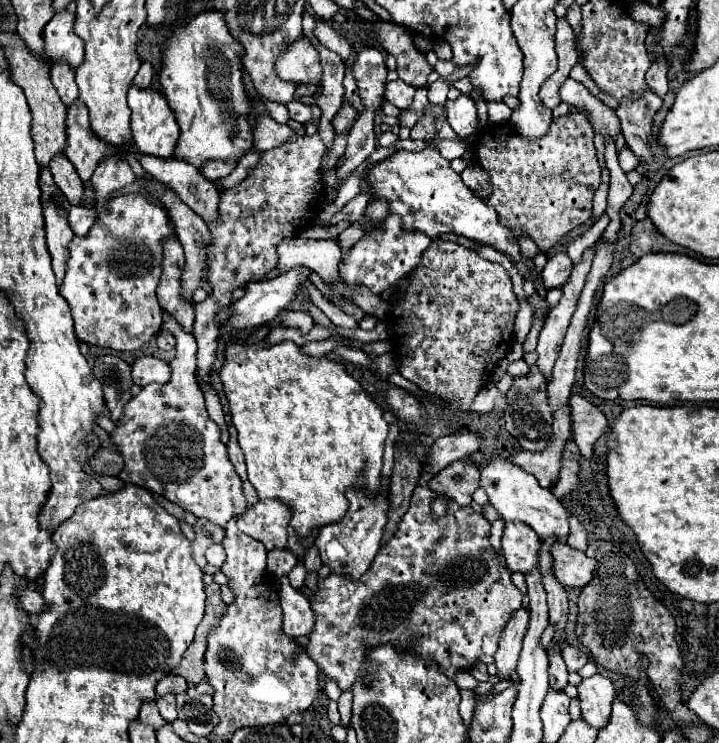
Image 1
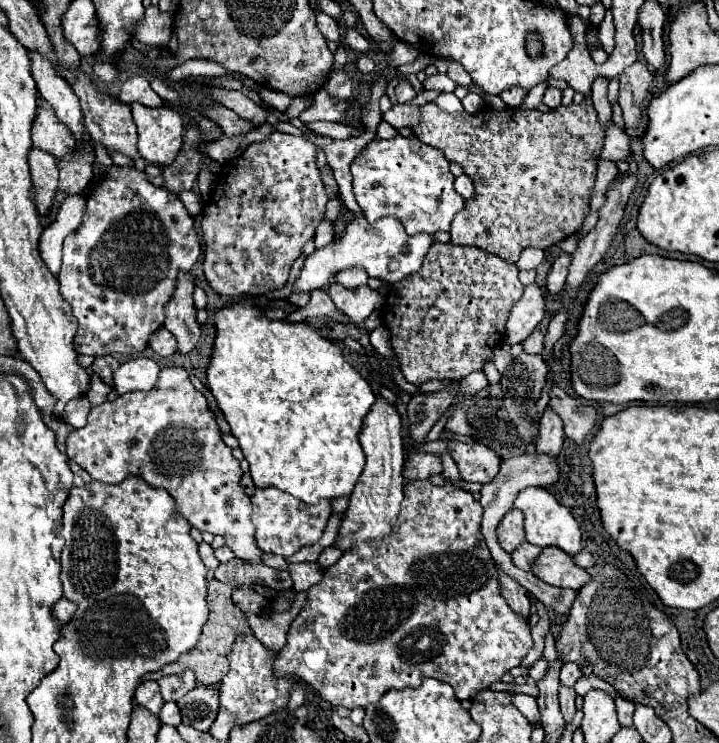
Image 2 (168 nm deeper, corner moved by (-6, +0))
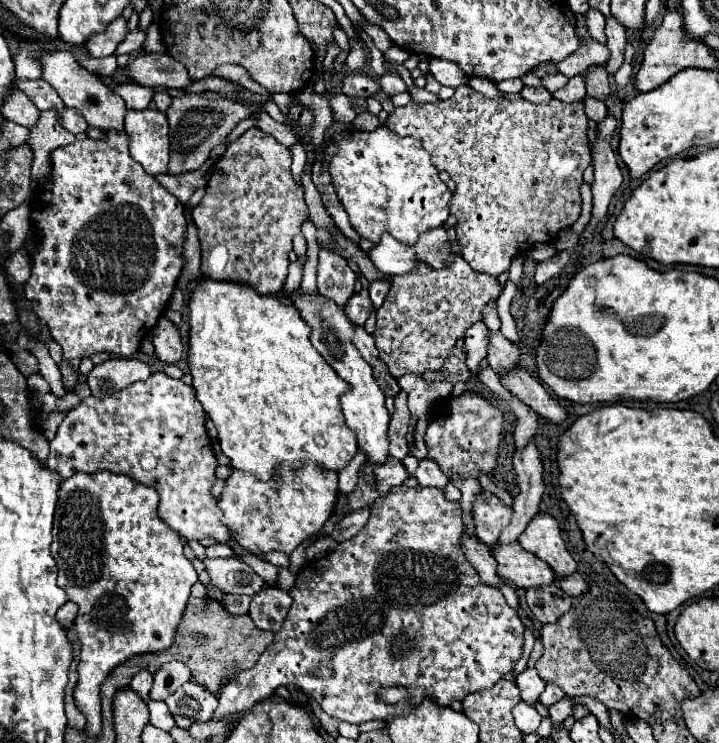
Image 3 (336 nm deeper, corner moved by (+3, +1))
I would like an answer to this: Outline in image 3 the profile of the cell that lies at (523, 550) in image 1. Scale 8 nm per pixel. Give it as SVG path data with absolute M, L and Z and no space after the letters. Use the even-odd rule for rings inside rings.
M482 491L474 503L474 521L478 539L484 545L494 547L498 543L502 529L510 523L510 517L512 517L512 507L504 505L502 499L498 499L494 493Z

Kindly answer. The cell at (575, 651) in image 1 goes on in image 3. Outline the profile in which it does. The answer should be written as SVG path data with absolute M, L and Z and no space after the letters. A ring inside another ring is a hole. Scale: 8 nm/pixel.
M548 683L546 689L544 689L544 693L540 695L540 701L542 701L546 707L550 707L552 703L556 703L556 701L560 701L560 699L564 699L564 691L560 691L554 683Z

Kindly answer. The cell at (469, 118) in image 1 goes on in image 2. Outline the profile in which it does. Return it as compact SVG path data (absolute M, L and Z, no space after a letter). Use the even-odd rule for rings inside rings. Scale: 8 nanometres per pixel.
M439 94L435 100L433 100L441 110L449 110L451 114L461 114L461 112L465 112L463 110L463 106L461 106L461 102L459 102L459 98L455 96L455 94Z

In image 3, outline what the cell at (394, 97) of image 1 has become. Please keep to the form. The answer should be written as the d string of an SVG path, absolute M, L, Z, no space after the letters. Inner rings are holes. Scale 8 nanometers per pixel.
M388 73L388 75L380 77L380 89L382 89L386 95L392 97L392 95L396 95L396 93L406 91L408 87L406 87L406 83L402 81L400 75L396 75L396 73Z

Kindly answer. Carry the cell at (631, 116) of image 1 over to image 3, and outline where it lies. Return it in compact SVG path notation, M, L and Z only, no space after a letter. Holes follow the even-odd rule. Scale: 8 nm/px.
M608 17L606 37L608 37L606 45L610 49L610 59L604 67L610 75L614 75L620 69L620 65L624 63L624 47L626 47L626 29L624 29L624 25L620 25L614 17Z

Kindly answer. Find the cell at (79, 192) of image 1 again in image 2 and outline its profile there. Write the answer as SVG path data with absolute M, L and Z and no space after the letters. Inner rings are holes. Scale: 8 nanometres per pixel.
M41 102L37 106L37 116L33 120L31 128L31 140L33 146L45 148L45 152L53 152L55 158L67 156L75 148L75 136L65 128L63 122L53 112L53 106L49 102Z

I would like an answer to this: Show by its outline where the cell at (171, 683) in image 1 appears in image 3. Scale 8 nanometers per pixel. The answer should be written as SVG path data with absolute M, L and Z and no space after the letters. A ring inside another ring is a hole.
M170 661L154 673L154 685L150 691L150 699L164 701L186 681L190 681L188 667L180 661Z

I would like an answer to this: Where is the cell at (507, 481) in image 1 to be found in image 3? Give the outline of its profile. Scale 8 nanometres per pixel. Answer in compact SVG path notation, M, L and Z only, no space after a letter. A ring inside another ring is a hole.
M536 513L536 517L528 523L526 531L520 535L518 543L526 551L544 559L554 569L558 579L576 571L576 561L566 549L566 543L560 533L560 525L548 513Z

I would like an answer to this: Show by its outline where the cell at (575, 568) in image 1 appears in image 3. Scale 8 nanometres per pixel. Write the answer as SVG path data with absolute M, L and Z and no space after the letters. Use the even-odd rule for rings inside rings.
M518 543L494 545L494 559L498 561L498 575L510 579L520 589L552 585L556 581L548 563L530 551L524 551Z

